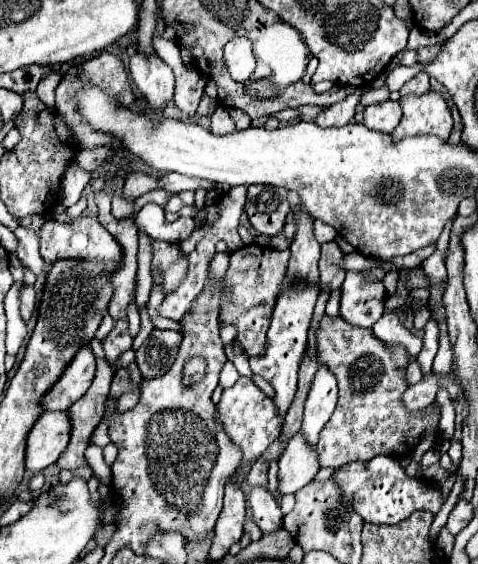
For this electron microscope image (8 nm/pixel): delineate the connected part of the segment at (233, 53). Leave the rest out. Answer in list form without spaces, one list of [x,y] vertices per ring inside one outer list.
[[[236,38],[226,44],[224,48],[224,62],[234,80],[244,82],[254,74],[256,60],[248,48],[248,38]]]

